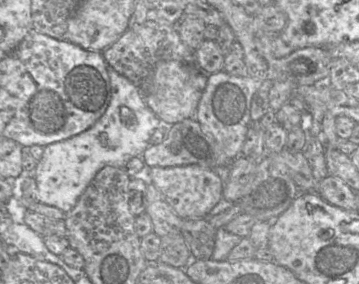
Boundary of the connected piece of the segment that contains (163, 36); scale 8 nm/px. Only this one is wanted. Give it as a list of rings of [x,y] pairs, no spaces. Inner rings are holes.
[[[147,20],[143,24],[128,28],[114,44],[102,52],[102,55],[109,67],[130,80],[140,91],[142,84],[148,79],[153,68],[159,62],[178,61],[195,65],[194,50],[182,42],[176,26],[160,24],[153,20]]]

